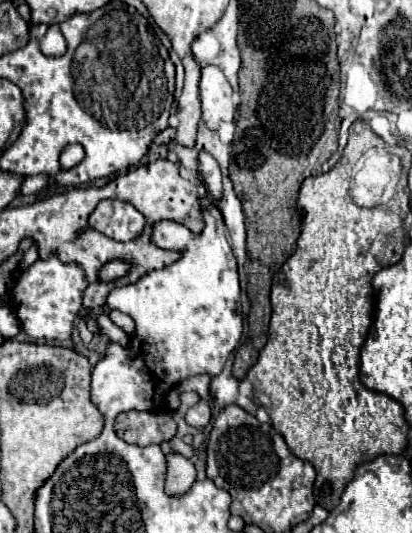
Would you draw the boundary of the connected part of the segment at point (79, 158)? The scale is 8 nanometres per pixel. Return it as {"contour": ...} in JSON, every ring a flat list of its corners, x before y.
{"contour":[[69,144,69,146,65,146,65,150,61,152,61,158,59,158,61,170,75,168,77,164,83,162,83,158,85,158,85,150,83,150,81,144]]}

